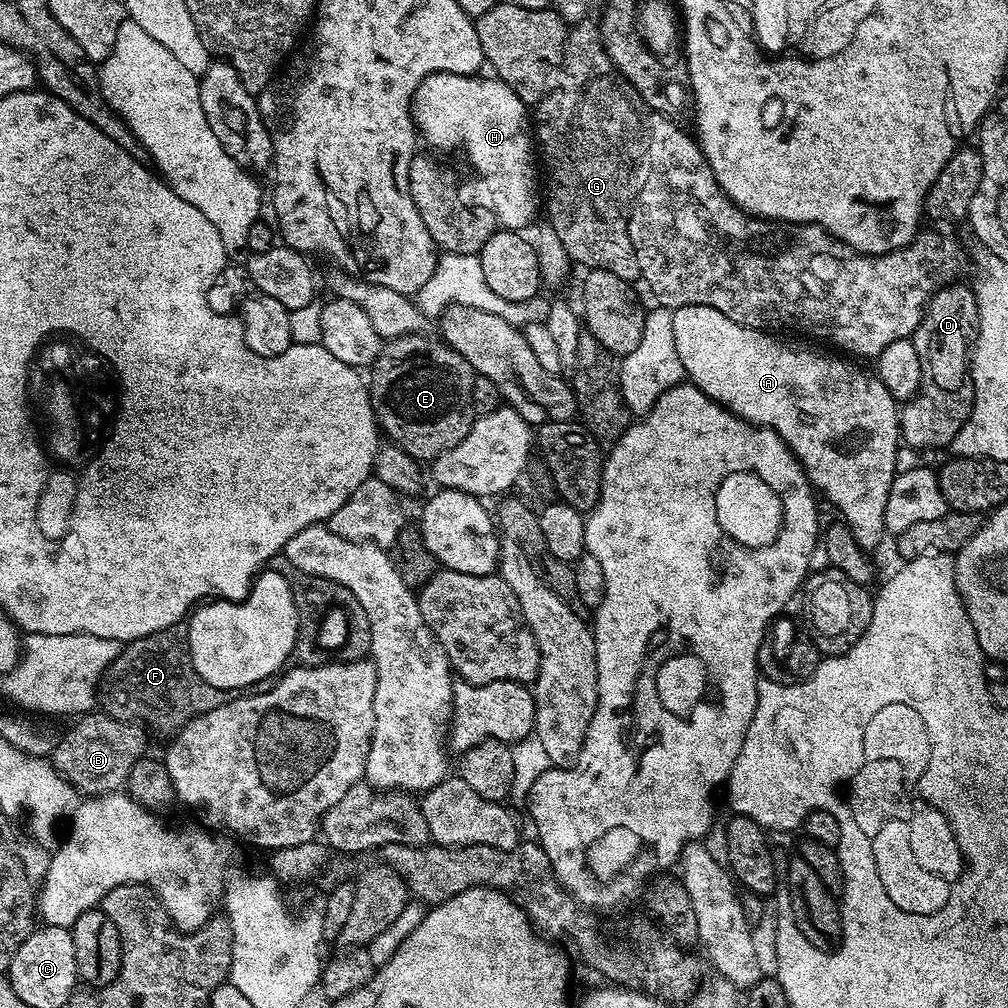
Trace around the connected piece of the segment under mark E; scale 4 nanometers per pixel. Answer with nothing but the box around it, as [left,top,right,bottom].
[370,334,474,462]

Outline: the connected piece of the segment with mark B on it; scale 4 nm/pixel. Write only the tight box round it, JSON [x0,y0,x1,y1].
[50,710,149,797]

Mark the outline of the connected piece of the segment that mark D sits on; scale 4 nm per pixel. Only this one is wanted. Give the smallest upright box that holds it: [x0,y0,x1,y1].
[899,282,980,448]

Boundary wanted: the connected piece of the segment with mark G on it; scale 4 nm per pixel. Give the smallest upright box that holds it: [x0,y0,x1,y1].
[534,19,650,282]

